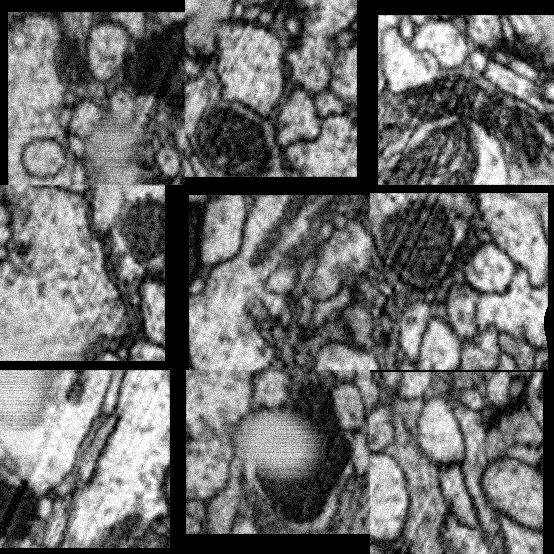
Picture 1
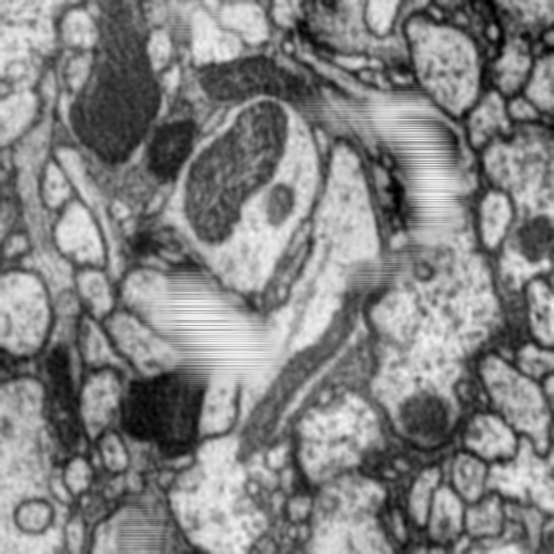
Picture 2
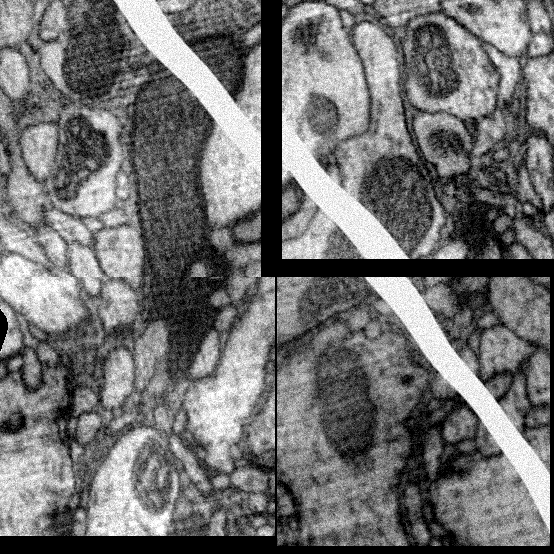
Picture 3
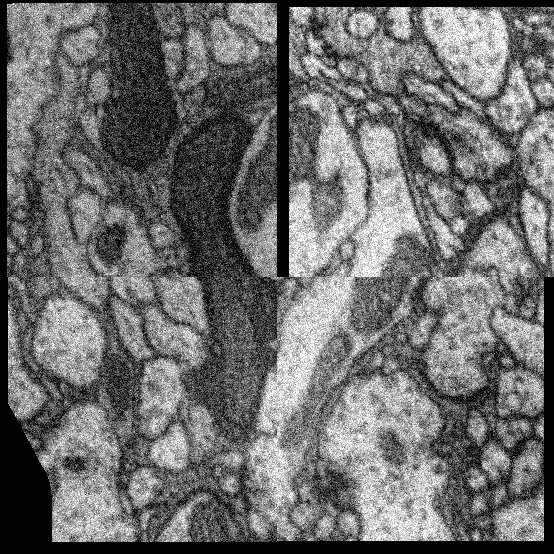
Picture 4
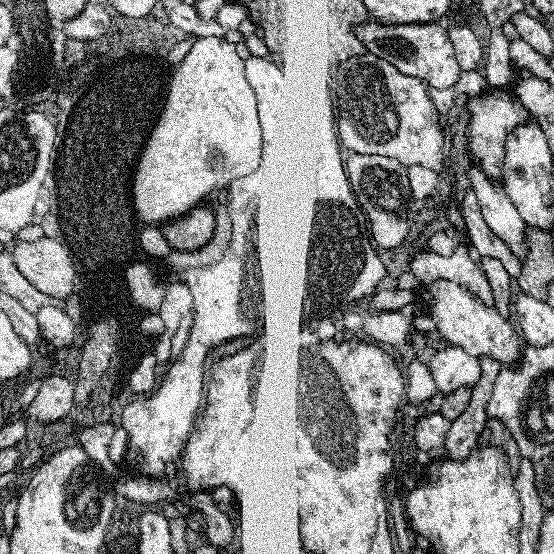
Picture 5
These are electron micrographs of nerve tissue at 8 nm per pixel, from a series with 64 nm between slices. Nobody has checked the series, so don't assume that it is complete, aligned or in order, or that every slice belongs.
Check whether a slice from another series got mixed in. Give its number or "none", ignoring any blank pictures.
none

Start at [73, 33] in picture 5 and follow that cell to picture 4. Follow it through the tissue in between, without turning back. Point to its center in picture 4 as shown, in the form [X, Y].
[196, 44]

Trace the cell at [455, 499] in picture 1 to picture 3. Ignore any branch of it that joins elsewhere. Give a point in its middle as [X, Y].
[72, 229]

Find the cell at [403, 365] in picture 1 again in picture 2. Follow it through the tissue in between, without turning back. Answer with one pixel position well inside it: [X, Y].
[418, 553]

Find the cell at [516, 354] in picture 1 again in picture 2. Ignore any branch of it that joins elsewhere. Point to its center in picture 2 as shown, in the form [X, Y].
[533, 521]

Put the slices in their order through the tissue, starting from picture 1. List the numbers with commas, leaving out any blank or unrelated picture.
1, 2, 4, 3, 5

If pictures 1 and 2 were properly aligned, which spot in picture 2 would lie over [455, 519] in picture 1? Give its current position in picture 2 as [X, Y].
[97, 332]

